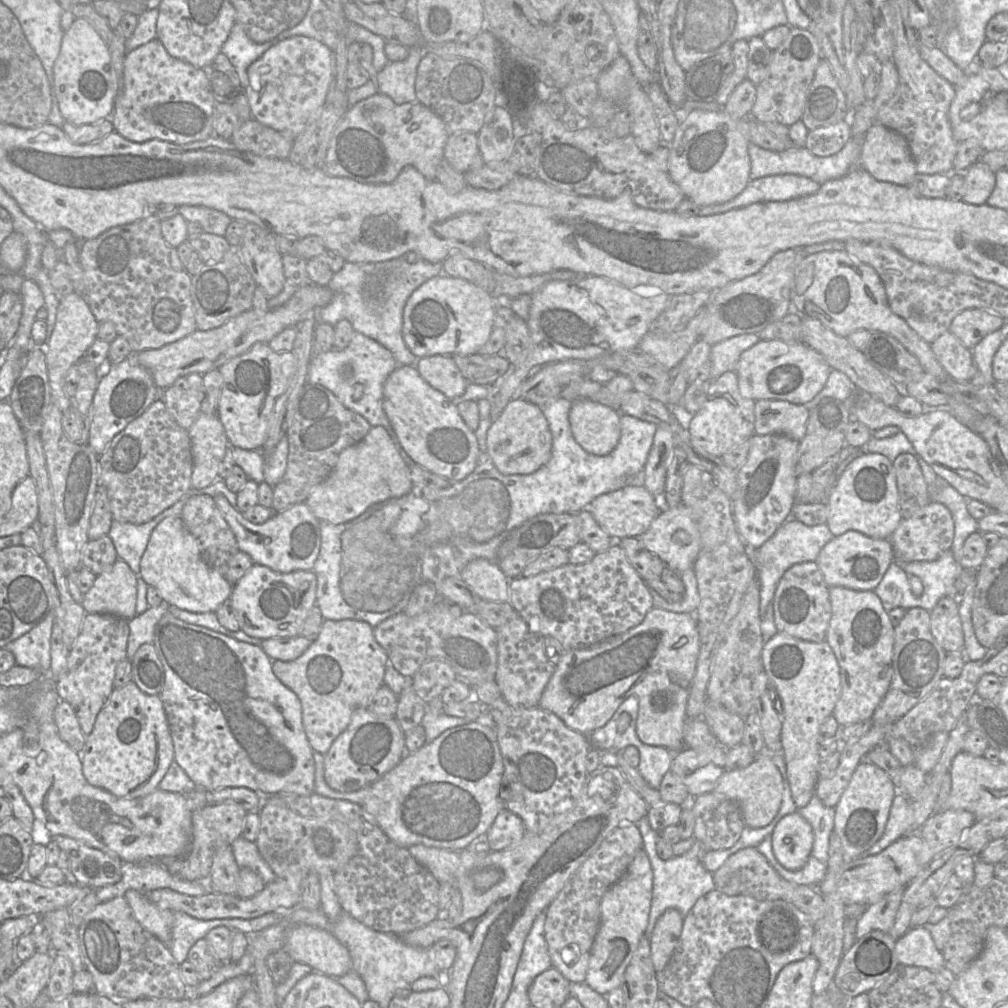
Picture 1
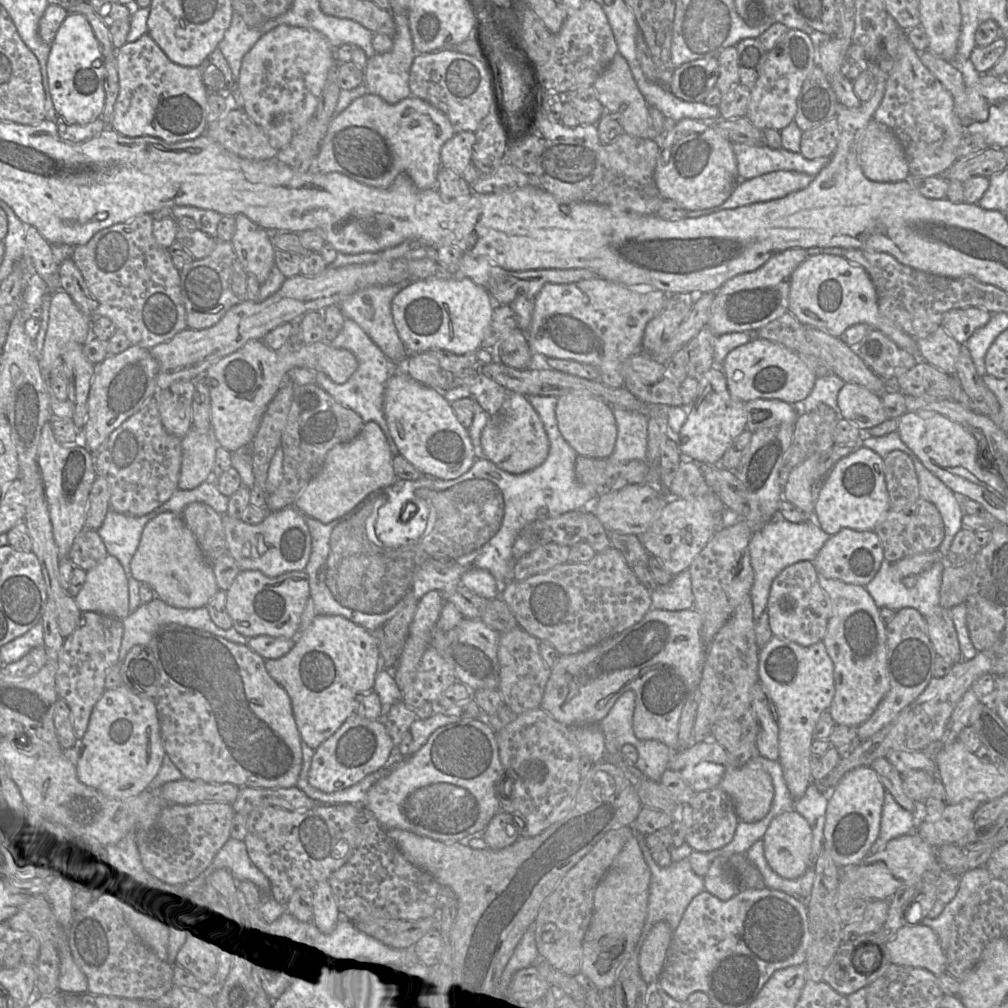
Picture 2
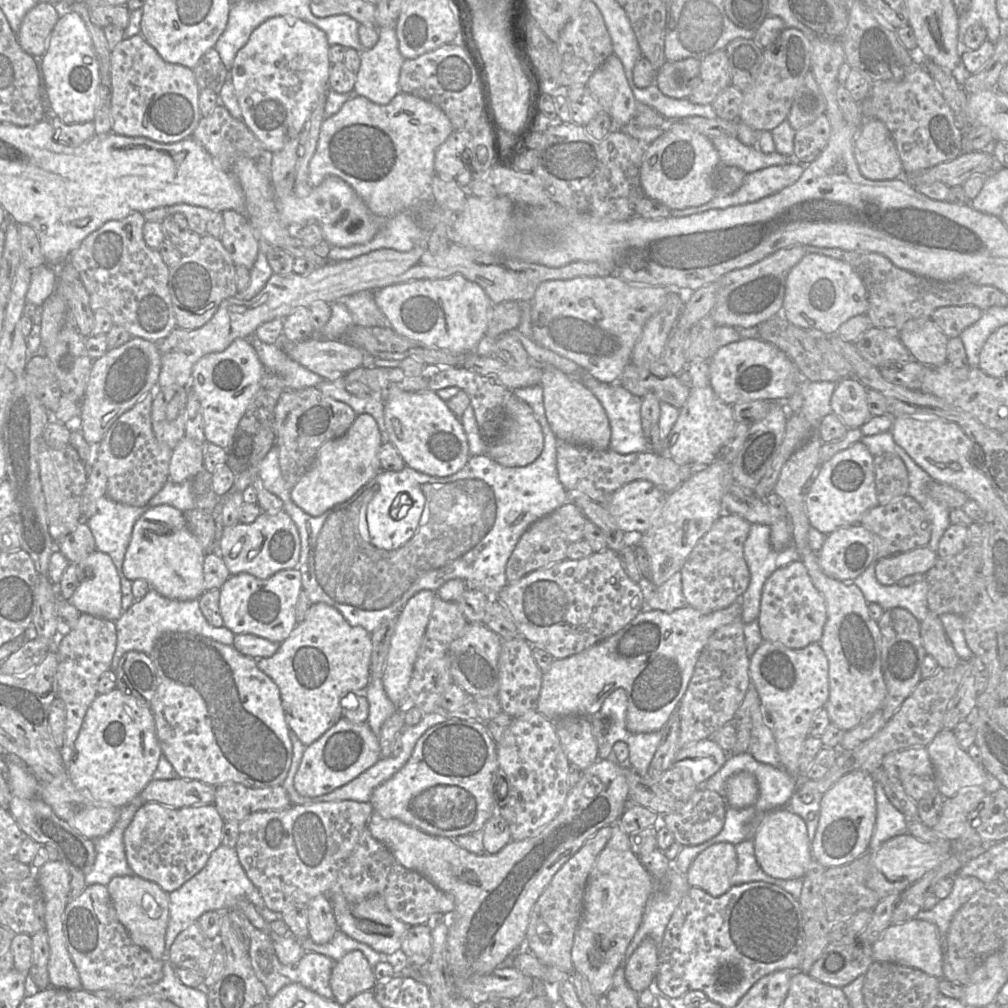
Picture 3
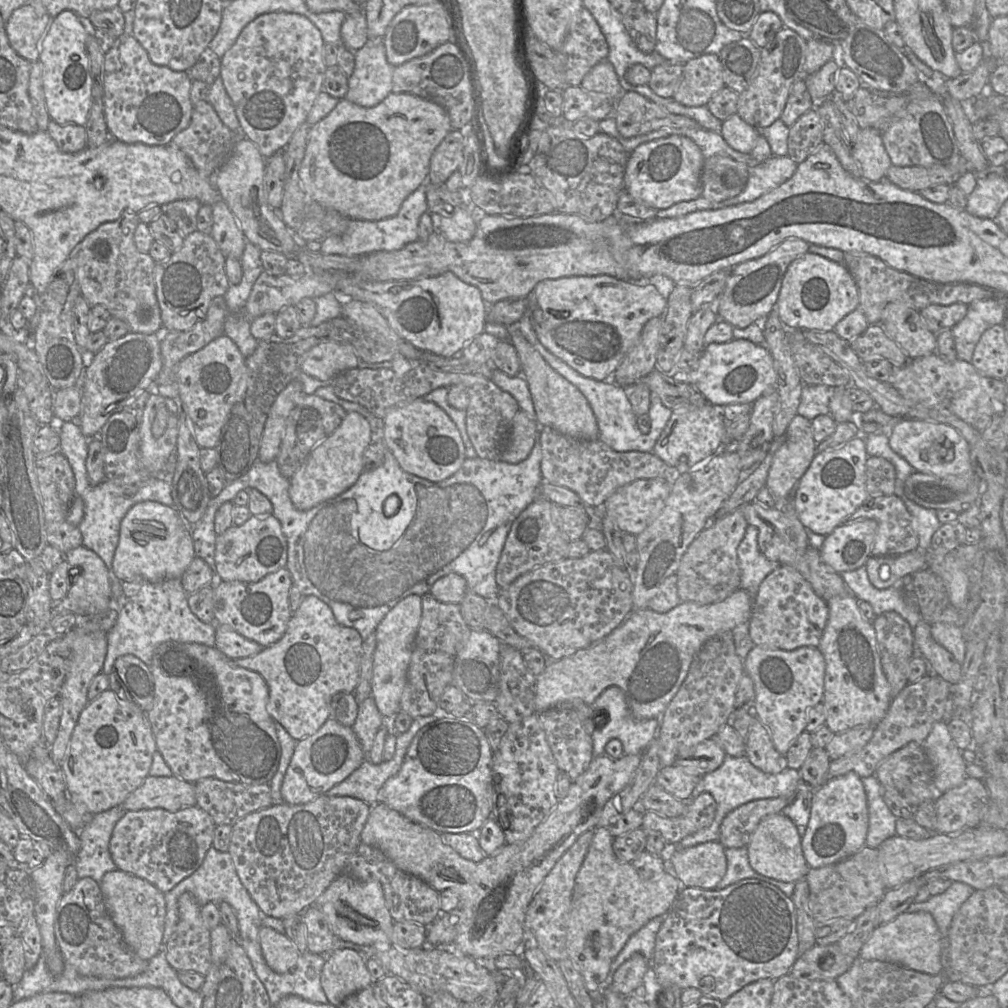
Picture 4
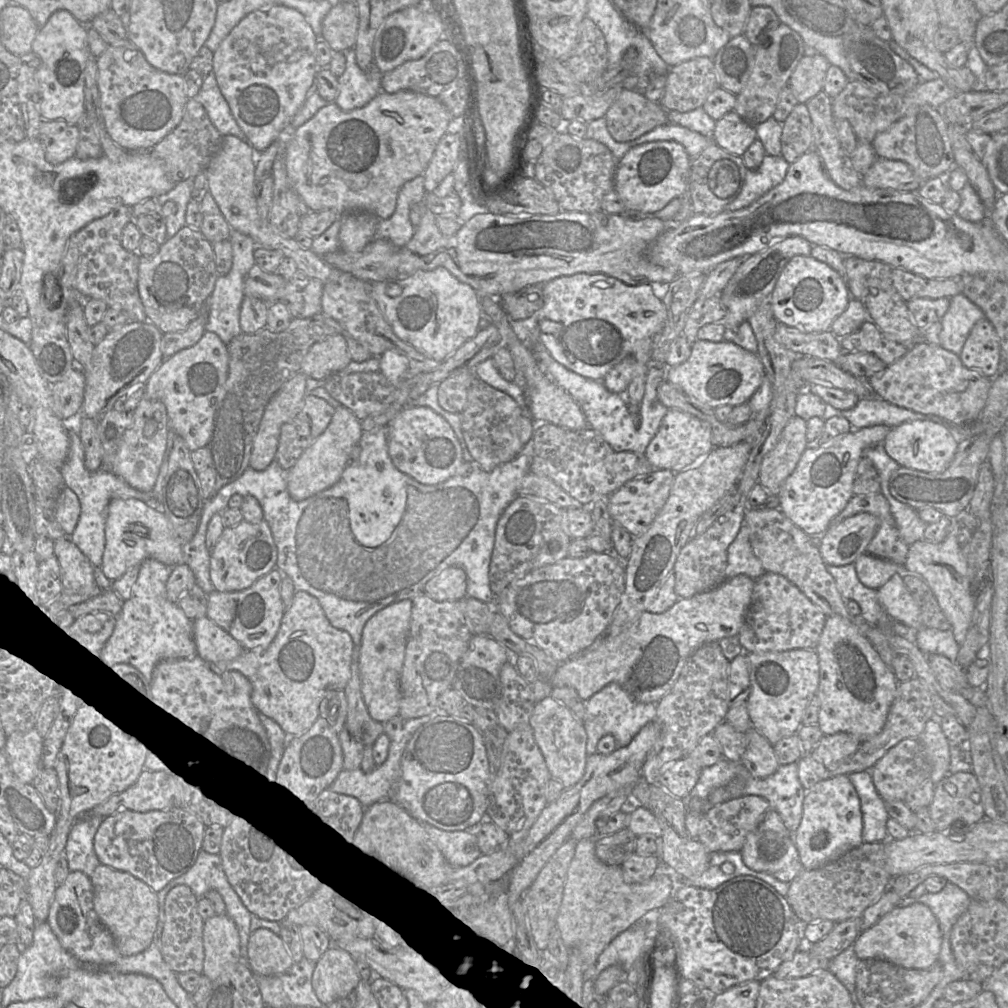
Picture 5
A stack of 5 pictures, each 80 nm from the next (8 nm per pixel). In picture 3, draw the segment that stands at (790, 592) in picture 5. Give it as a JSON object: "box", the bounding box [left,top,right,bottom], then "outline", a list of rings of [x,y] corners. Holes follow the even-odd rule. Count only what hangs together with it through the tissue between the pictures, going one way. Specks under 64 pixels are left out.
{"box":[757,561,827,649],"outline":[[[795,561],[776,570],[765,582],[760,612],[757,618],[764,641],[778,642],[790,649],[802,649],[819,643],[825,623],[827,607],[824,597],[813,585],[805,565]]]}

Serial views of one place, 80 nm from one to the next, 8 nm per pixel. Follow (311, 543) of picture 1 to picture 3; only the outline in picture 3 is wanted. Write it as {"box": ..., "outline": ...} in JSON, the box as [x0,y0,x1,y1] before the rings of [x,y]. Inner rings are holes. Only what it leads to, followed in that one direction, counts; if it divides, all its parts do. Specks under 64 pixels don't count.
{"box":[218,510,300,579],"outline":[[[283,510],[261,513],[254,522],[223,527],[218,551],[231,575],[249,573],[267,579],[279,571],[296,569],[300,556],[300,537],[291,517]]]}

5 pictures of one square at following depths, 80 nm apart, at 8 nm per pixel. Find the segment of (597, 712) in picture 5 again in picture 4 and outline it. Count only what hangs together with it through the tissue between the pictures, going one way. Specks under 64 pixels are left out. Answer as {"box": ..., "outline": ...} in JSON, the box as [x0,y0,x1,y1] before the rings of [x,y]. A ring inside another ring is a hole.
{"box":[590,686,660,756],"outline":[[[611,686],[604,690],[590,706],[595,712],[604,712],[604,715],[601,717],[606,717],[606,721],[602,726],[596,727],[591,734],[593,742],[593,756],[600,756],[605,754],[605,746],[611,739],[618,739],[621,741],[623,746],[623,751],[625,755],[642,755],[650,743],[657,737],[657,732],[660,726],[660,718],[653,718],[648,720],[638,720],[633,717],[631,711],[626,702],[624,693],[621,688],[617,686]]]}

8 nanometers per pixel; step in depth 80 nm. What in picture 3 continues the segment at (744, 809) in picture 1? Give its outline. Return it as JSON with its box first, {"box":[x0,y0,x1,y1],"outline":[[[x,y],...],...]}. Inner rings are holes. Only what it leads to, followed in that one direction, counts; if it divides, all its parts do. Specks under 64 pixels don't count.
{"box":[726,771,759,808],"outline":[[[743,771],[730,777],[726,783],[726,800],[730,807],[747,808],[754,806],[759,794],[756,777]]]}

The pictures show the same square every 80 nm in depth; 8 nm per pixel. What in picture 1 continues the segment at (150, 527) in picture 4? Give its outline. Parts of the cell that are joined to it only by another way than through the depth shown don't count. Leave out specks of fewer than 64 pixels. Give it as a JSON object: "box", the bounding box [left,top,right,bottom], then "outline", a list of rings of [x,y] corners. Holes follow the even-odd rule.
{"box":[140,516,233,613],"outline":[[[181,516],[166,517],[153,529],[140,561],[140,576],[156,589],[163,602],[170,607],[196,613],[215,612],[225,600],[230,598],[233,589],[233,585],[206,562],[199,541],[187,530]]]}

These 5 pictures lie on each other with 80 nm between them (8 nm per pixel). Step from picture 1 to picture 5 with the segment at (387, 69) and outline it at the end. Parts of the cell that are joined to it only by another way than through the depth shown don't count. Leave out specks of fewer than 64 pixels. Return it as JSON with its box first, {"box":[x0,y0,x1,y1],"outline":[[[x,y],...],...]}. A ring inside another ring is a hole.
{"box":[335,49,382,111],"outline":[[[353,49],[346,51],[343,54],[346,59],[346,67],[343,74],[338,78],[338,95],[335,104],[343,111],[351,111],[365,106],[382,91],[382,74],[374,67],[373,62],[369,70],[362,70],[356,63]]]}

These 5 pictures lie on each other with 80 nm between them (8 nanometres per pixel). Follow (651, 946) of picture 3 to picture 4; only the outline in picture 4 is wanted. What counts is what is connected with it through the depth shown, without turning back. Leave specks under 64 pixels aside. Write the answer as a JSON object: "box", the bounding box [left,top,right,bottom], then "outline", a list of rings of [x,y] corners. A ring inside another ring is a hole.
{"box":[607,954,650,996],"outline":[[[633,954],[611,975],[607,986],[612,991],[627,996],[643,984],[649,968],[650,962],[643,955]]]}

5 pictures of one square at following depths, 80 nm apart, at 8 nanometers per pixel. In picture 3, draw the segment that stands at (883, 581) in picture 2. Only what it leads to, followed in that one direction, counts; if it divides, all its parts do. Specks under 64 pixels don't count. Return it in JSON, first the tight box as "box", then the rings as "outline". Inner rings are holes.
{"box":[852,563,932,622],"outline":[[[872,563],[852,583],[861,590],[868,603],[878,604],[884,610],[903,608],[919,622],[932,614],[927,606],[928,584],[925,579],[909,587],[882,585],[876,579]]]}

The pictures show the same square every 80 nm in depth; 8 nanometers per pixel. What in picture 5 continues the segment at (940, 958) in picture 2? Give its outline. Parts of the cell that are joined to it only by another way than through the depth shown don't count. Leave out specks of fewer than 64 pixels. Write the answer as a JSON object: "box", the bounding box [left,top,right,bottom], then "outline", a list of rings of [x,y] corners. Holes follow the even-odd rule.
{"box":[853,903,941,969],"outline":[[[913,903],[892,909],[877,924],[862,931],[853,945],[860,960],[882,959],[905,969],[926,969],[939,960],[941,944],[940,926],[930,908]]]}

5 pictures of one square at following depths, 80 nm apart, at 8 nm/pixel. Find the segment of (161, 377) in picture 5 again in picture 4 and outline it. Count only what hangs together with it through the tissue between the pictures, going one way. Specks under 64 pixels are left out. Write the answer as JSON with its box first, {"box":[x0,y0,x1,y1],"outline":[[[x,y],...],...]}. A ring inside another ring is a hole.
{"box":[175,335,248,448],"outline":[[[222,335],[211,341],[204,348],[181,360],[175,367],[175,381],[178,385],[181,412],[191,421],[191,433],[196,443],[200,448],[215,448],[232,407],[241,401],[246,393],[248,372],[245,357],[230,338]]]}

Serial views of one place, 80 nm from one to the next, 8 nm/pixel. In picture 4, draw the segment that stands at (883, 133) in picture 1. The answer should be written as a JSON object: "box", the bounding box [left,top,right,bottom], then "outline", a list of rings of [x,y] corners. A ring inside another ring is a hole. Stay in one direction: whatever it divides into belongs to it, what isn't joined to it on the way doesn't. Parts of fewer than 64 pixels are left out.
{"box":[852,128,893,182],"outline":[[[876,128],[860,131],[852,145],[852,156],[862,170],[863,179],[873,182],[885,180],[888,169],[893,165],[884,147],[882,132]]]}

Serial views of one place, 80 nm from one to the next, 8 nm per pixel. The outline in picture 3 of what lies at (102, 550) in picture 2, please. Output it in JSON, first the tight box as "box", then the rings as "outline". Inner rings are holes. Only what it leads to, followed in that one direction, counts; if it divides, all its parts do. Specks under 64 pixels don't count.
{"box":[56,522,96,564],"outline":[[[81,522],[72,532],[56,542],[60,551],[72,564],[78,564],[90,553],[96,551],[95,539],[85,522]]]}

